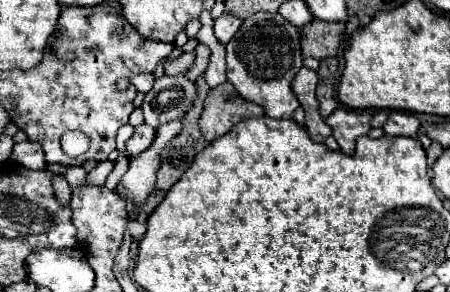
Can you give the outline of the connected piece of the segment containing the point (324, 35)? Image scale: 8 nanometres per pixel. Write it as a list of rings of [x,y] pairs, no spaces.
[[[313,20],[305,24],[299,34],[301,34],[301,52],[303,56],[309,58],[329,58],[335,56],[341,44],[341,34],[345,30],[343,22],[323,22],[323,20]]]

